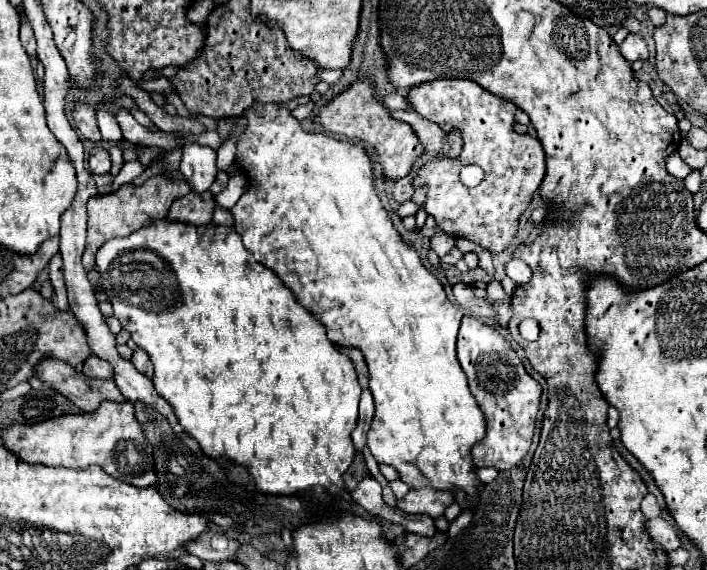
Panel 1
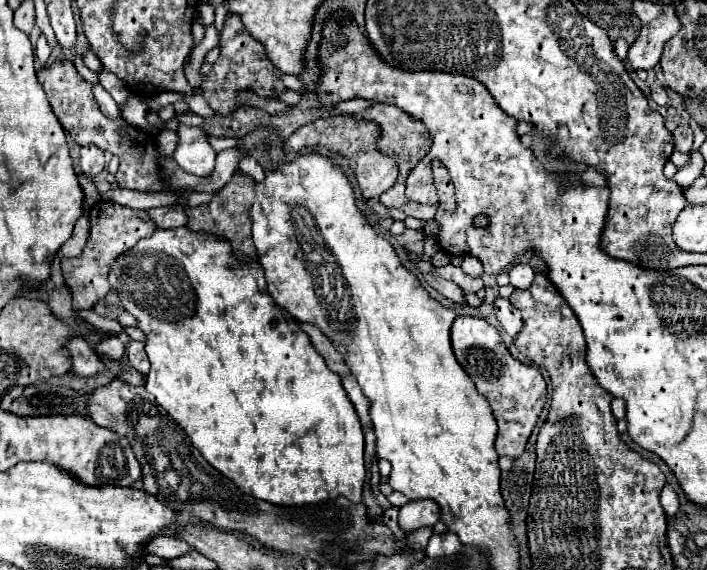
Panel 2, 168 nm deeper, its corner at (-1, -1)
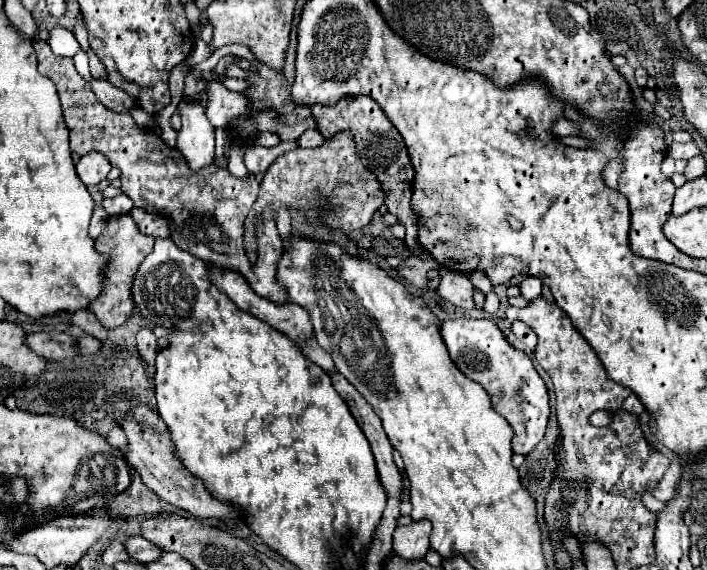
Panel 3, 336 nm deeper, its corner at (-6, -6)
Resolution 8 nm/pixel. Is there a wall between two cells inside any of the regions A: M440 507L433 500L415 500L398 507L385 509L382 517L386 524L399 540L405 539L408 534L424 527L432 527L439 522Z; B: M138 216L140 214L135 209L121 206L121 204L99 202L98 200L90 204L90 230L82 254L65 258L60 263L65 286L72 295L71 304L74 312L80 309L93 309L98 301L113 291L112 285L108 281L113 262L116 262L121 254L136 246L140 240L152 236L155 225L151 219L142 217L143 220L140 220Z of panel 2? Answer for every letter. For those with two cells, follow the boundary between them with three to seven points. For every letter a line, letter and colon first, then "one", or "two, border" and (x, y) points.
A: two, border (399, 509), (396, 516), (397, 525), (407, 534)
B: one

